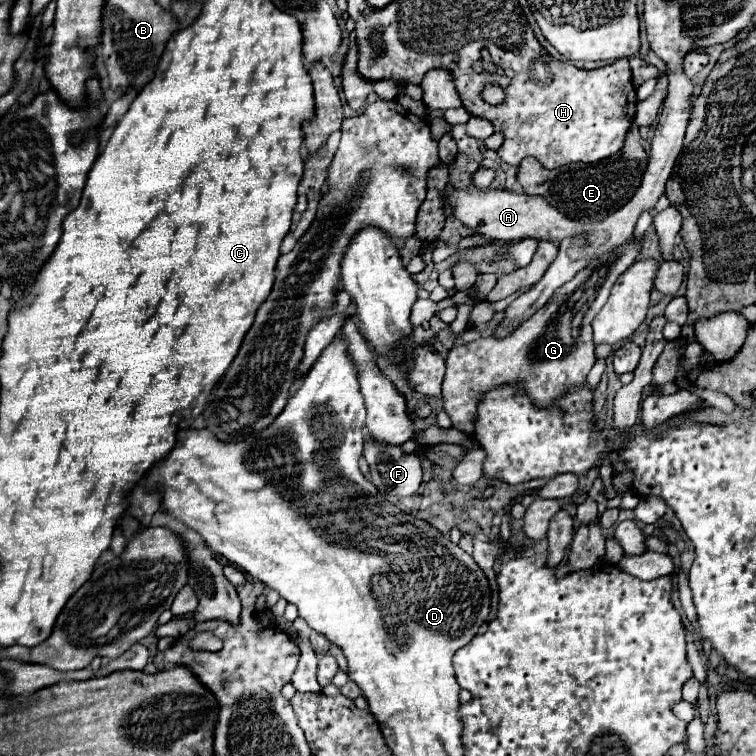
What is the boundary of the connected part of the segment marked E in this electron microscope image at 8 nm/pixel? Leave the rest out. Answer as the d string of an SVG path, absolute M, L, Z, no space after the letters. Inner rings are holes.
M633 123L627 133L625 147L619 153L601 159L597 163L589 163L589 165L571 163L553 171L545 169L535 157L527 157L519 165L517 181L521 183L527 195L545 197L549 205L553 205L567 217L581 219L581 221L597 221L621 209L629 201L629 197L635 195L635 189L639 189L645 169L647 169L647 153L641 147L639 127Z

